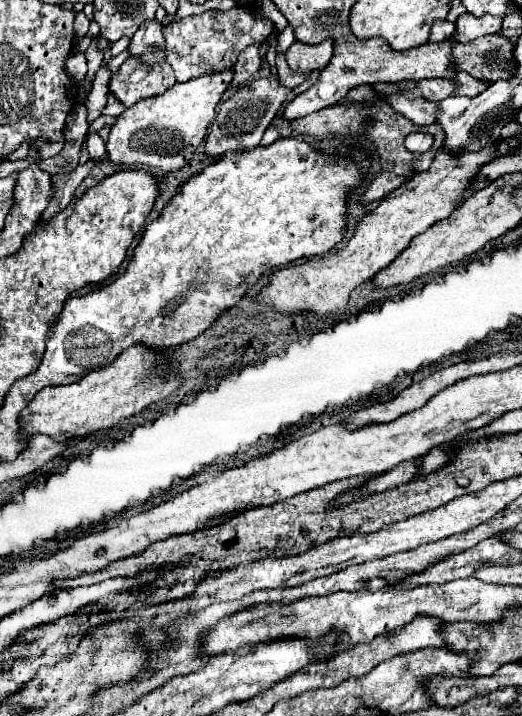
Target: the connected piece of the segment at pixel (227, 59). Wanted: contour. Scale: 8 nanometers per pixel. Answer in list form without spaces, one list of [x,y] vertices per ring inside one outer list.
[[[235,6],[231,10],[209,10],[199,16],[187,16],[163,28],[165,36],[165,62],[175,70],[177,82],[187,82],[189,78],[201,76],[207,70],[233,68],[241,50],[251,44],[263,42],[273,34],[275,26],[267,18],[255,18],[251,10]]]

